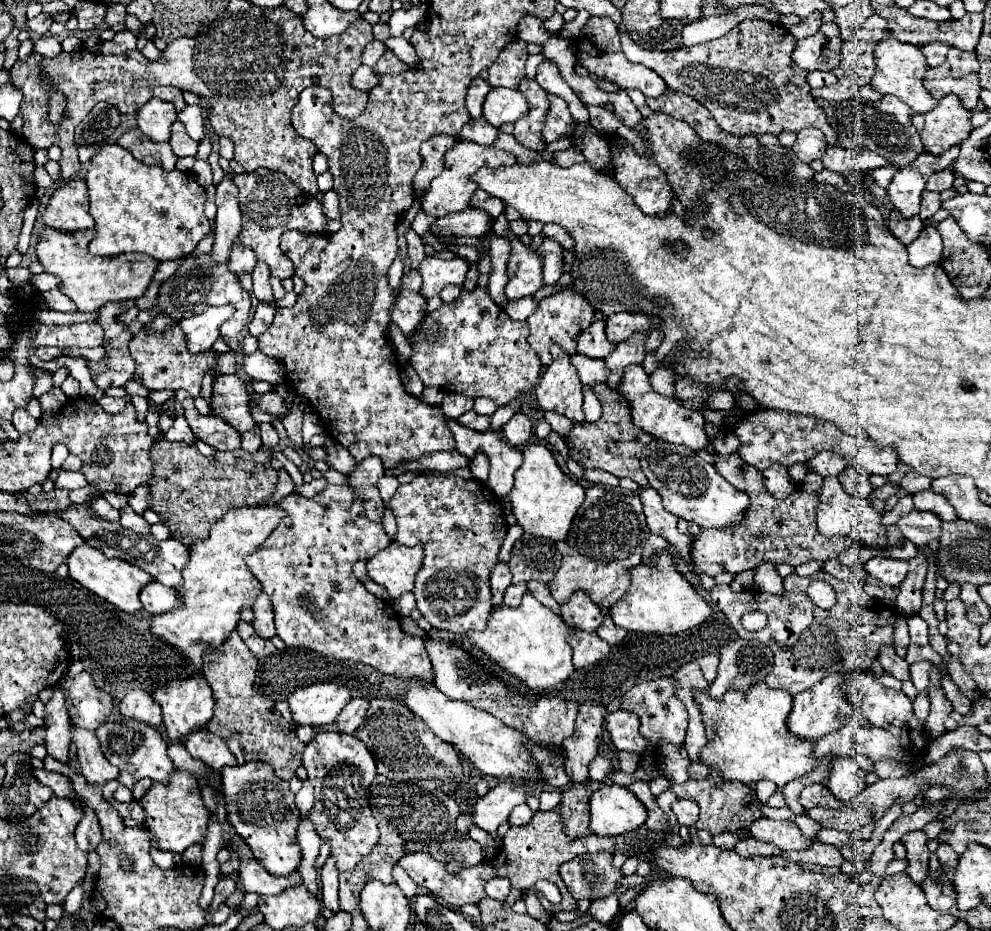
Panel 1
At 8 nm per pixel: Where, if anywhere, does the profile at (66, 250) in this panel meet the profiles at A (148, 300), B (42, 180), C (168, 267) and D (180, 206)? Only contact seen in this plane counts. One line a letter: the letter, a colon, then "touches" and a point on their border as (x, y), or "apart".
A: touches (145, 290)
B: apart
C: touches (155, 271)
D: touches (118, 253)

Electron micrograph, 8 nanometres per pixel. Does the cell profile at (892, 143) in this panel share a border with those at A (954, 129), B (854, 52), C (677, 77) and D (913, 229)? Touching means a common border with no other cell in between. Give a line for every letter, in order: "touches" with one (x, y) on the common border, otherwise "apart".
A: touches (917, 132)
B: touches (837, 102)
C: touches (828, 121)
D: apart

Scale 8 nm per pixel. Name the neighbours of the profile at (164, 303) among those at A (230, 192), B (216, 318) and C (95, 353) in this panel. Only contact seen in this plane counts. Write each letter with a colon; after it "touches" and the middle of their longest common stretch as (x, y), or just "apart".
A: touches (214, 261)
B: touches (213, 305)
C: apart

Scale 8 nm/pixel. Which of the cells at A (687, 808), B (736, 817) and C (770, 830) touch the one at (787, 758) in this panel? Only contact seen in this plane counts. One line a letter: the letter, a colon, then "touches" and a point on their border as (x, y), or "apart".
A: apart
B: touches (729, 780)
C: apart

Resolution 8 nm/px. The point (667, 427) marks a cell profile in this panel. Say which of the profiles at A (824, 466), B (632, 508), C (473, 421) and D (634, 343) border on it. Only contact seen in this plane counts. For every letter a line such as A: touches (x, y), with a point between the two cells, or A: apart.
A: apart
B: apart
C: apart
D: touches (624, 371)

